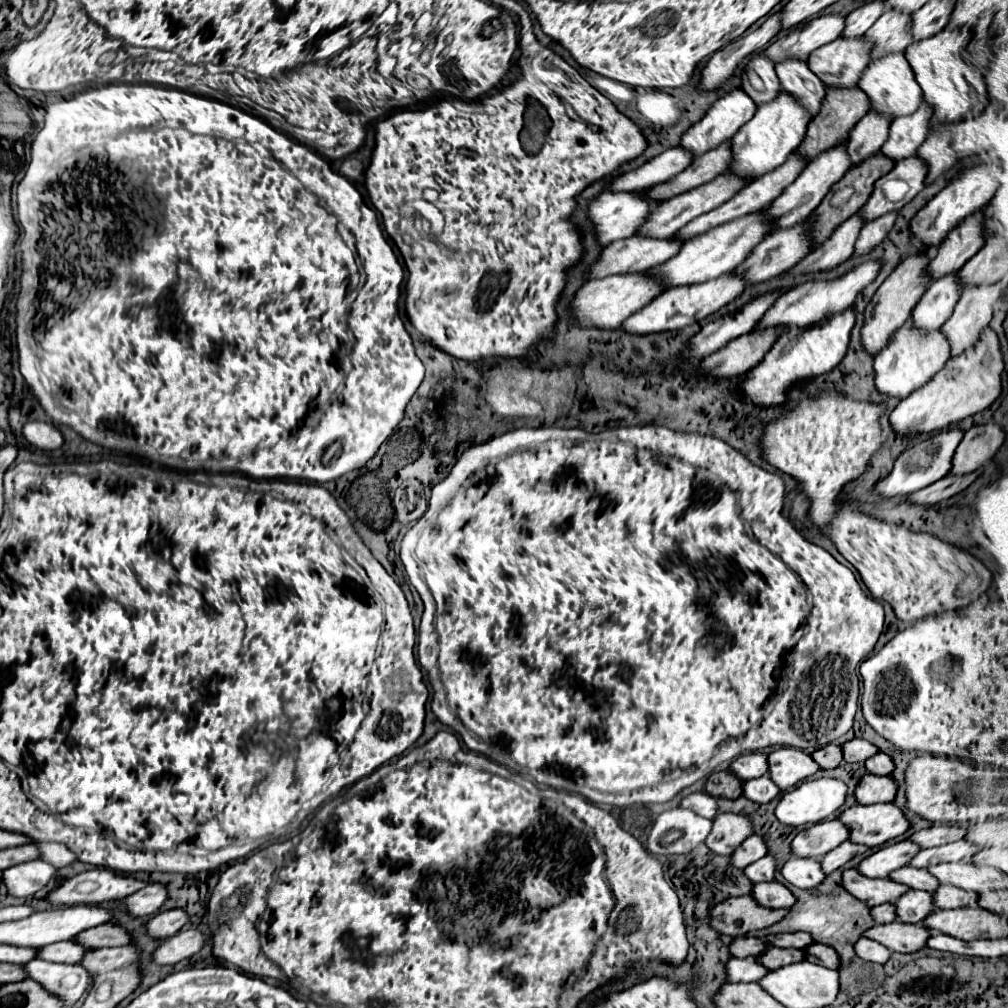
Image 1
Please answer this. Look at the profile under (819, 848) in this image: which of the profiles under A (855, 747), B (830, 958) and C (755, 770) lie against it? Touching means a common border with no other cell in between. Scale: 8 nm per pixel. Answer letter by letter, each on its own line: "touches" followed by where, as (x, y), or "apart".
A: apart
B: apart
C: apart

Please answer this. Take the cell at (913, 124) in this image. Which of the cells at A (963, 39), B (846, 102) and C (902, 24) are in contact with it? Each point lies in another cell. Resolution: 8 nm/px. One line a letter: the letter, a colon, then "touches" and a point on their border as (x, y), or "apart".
A: touches (931, 109)
B: apart
C: apart

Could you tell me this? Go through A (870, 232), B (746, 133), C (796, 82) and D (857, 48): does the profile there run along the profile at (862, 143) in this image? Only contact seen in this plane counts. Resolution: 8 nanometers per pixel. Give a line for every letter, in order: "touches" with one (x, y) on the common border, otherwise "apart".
A: apart
B: apart
C: apart
D: apart

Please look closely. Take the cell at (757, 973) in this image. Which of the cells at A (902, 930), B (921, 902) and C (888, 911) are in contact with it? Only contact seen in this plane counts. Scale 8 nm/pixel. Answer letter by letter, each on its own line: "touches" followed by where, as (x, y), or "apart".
A: apart
B: apart
C: apart

